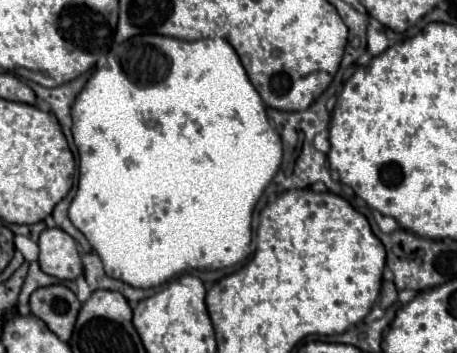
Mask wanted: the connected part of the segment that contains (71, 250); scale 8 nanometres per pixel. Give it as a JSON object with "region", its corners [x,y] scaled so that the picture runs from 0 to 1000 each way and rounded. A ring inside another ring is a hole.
{"region":[[[98,649],[85,671],[85,751],[94,773],[125,790],[164,796],[182,773],[182,739],[168,688],[133,649]]]}

